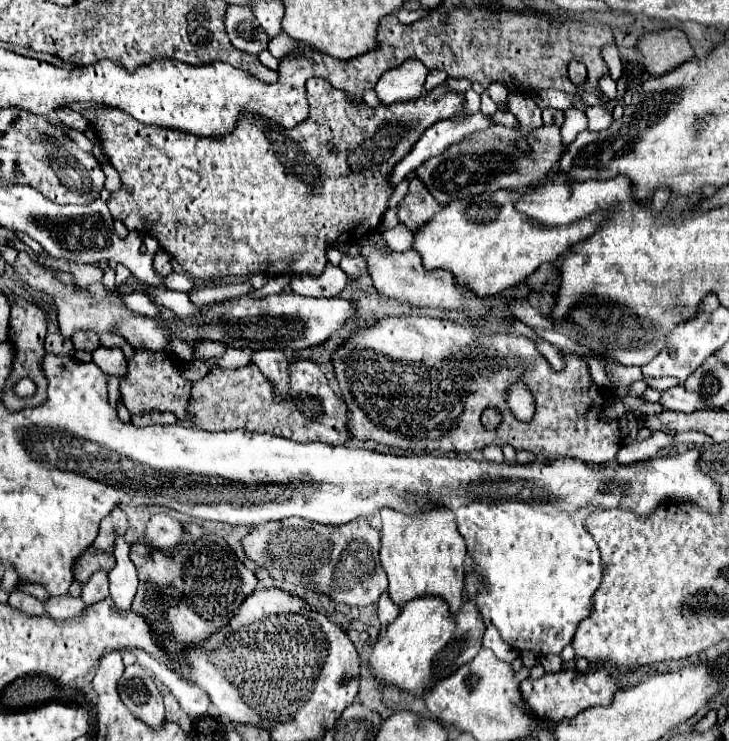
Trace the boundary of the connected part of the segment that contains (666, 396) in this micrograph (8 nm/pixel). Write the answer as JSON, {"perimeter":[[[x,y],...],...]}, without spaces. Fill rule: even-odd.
{"perimeter":[[[677,385],[677,387],[671,387],[671,389],[663,391],[661,399],[659,399],[659,405],[663,409],[685,411],[685,413],[697,411],[697,409],[705,409],[705,403],[701,403],[701,397],[685,391],[683,385]]]}

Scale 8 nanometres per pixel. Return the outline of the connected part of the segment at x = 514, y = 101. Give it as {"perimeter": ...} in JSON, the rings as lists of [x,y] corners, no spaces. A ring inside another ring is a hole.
{"perimeter":[[[509,93],[509,111],[521,123],[521,131],[527,133],[535,127],[541,127],[541,109],[531,97],[523,97],[521,93]]]}

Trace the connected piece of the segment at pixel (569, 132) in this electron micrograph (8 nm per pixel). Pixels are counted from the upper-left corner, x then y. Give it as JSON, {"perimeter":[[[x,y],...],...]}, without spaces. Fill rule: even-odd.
{"perimeter":[[[567,109],[565,111],[565,123],[561,125],[563,147],[567,147],[577,137],[577,133],[581,133],[585,129],[587,129],[587,117],[585,117],[585,113],[577,111],[577,109]]]}

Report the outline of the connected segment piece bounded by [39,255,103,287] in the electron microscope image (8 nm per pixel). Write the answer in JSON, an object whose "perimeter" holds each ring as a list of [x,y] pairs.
{"perimeter":[[[41,255],[39,263],[47,265],[47,267],[53,267],[53,269],[59,269],[59,271],[71,273],[79,287],[85,287],[85,285],[91,285],[91,283],[101,283],[101,279],[103,279],[103,271],[97,265],[65,263],[65,261],[57,261],[57,259],[49,257],[49,255]]]}

